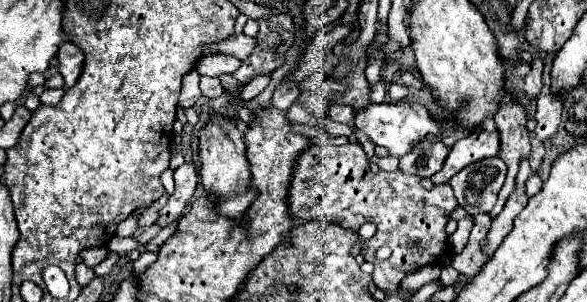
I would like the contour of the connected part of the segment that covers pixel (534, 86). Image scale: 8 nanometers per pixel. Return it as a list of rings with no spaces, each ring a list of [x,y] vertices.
[[[533,60],[531,70],[529,70],[529,74],[525,76],[525,84],[523,84],[523,92],[525,92],[525,96],[527,96],[529,100],[535,100],[535,98],[539,96],[539,92],[541,92],[541,86],[543,86],[543,82],[541,82],[541,72],[543,72],[543,64],[541,64],[539,60]]]

